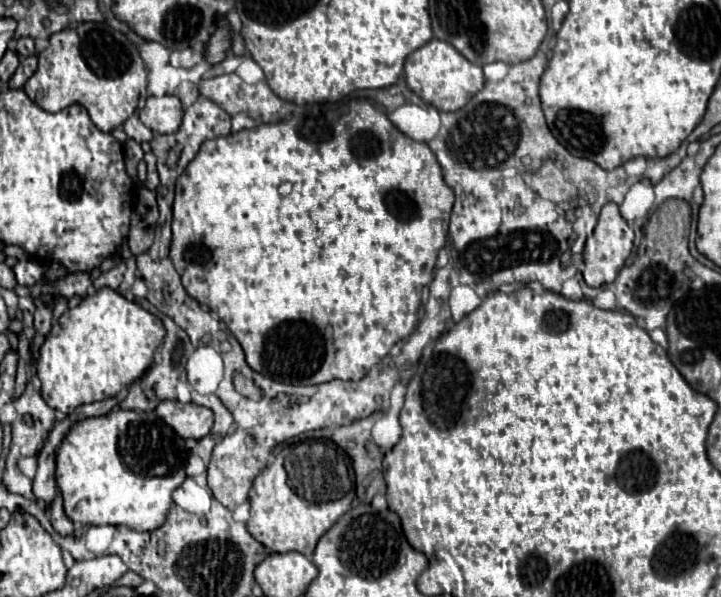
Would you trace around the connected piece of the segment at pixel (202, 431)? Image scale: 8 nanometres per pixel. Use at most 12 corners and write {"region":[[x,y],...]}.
{"region":[[165,400],[157,406],[181,438],[203,438],[213,410]]}

